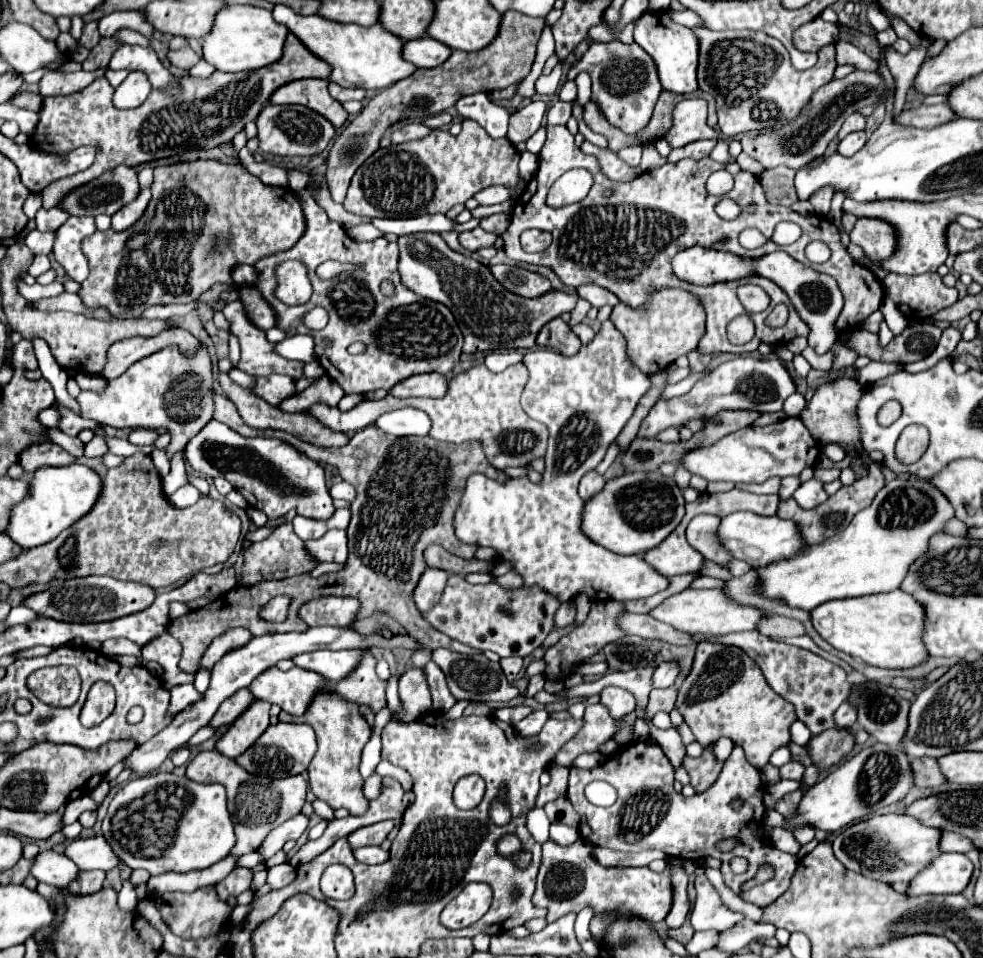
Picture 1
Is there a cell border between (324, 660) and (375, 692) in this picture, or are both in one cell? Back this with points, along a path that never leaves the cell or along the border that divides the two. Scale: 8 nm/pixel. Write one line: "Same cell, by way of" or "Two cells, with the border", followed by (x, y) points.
Two cells, with the border (333, 687), (341, 679), (349, 675), (351, 671), (355, 670), (361, 657), (364, 655), (364, 650)

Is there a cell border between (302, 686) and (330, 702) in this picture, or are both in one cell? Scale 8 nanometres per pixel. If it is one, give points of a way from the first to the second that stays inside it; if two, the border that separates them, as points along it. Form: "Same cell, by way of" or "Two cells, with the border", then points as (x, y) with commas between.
Two cells, with the border (283, 710), (291, 715), (301, 716), (307, 710), (308, 704), (311, 702), (312, 696), (316, 695), (316, 692), (327, 692), (333, 689)

